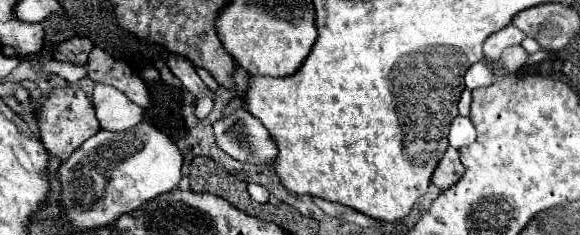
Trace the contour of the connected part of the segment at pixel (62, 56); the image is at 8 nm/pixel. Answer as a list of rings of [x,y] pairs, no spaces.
[[[71,38],[59,44],[53,50],[53,56],[57,62],[69,62],[75,66],[86,65],[91,48],[93,48],[93,42],[89,42],[87,38]]]

